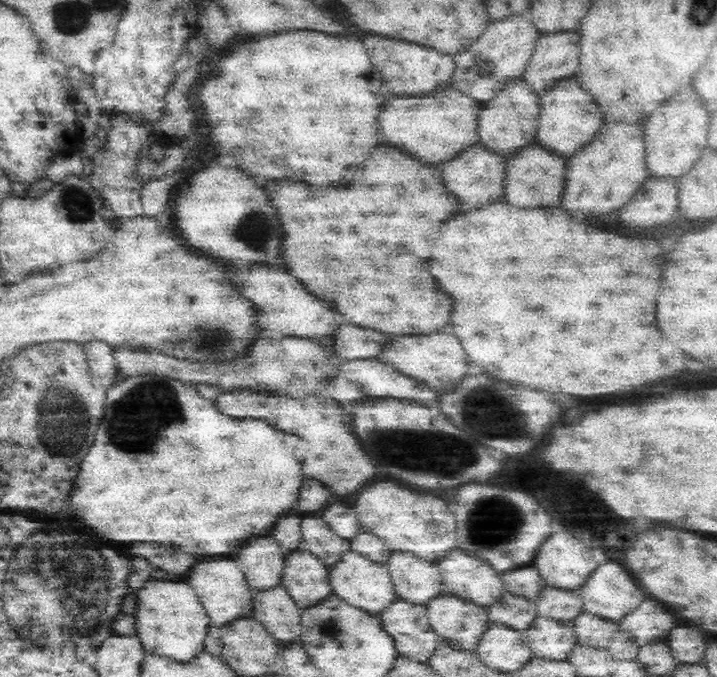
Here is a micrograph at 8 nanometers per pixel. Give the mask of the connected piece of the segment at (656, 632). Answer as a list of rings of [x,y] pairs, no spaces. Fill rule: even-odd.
[[[644,600],[638,608],[621,621],[619,629],[633,636],[639,646],[658,643],[674,628],[672,614],[654,600]]]

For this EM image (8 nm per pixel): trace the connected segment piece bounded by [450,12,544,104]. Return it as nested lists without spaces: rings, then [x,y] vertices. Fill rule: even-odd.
[[[529,12],[512,14],[494,20],[468,50],[455,55],[456,72],[450,81],[456,82],[466,94],[486,102],[502,88],[504,82],[525,74],[535,53],[536,41],[544,32],[535,25]]]

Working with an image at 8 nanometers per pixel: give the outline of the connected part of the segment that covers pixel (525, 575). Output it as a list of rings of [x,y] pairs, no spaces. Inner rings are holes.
[[[534,566],[506,571],[501,573],[501,577],[505,584],[505,592],[513,593],[531,601],[535,601],[540,596],[540,591],[544,587],[548,587],[544,577]]]

